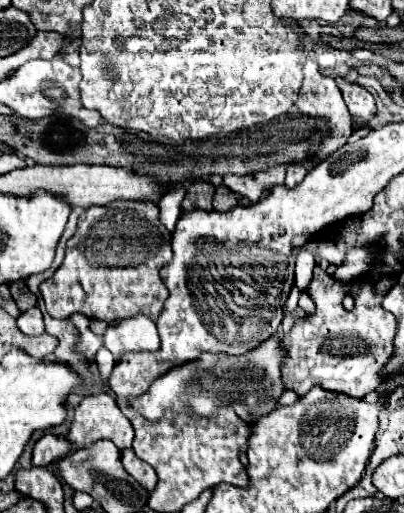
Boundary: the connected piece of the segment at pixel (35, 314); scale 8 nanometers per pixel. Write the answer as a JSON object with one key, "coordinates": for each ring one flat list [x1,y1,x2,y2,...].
{"coordinates":[[35,306,35,308,29,308,27,312,23,312,19,318,17,318,17,326,23,334,27,336,37,336,37,334,43,334,45,332,45,326,43,326,43,314,41,310]]}

